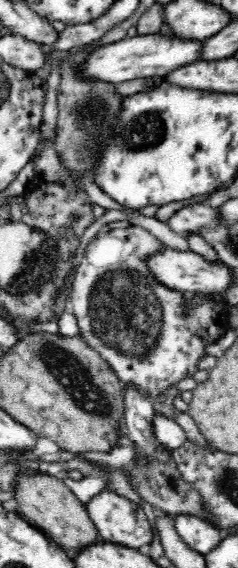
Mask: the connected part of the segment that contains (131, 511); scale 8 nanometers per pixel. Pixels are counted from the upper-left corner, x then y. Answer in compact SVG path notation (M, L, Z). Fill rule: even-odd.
M104 490L85 506L91 521L97 528L100 540L134 549L141 548L143 544L151 544L153 528L139 504L135 504L123 496L118 496L116 492Z

